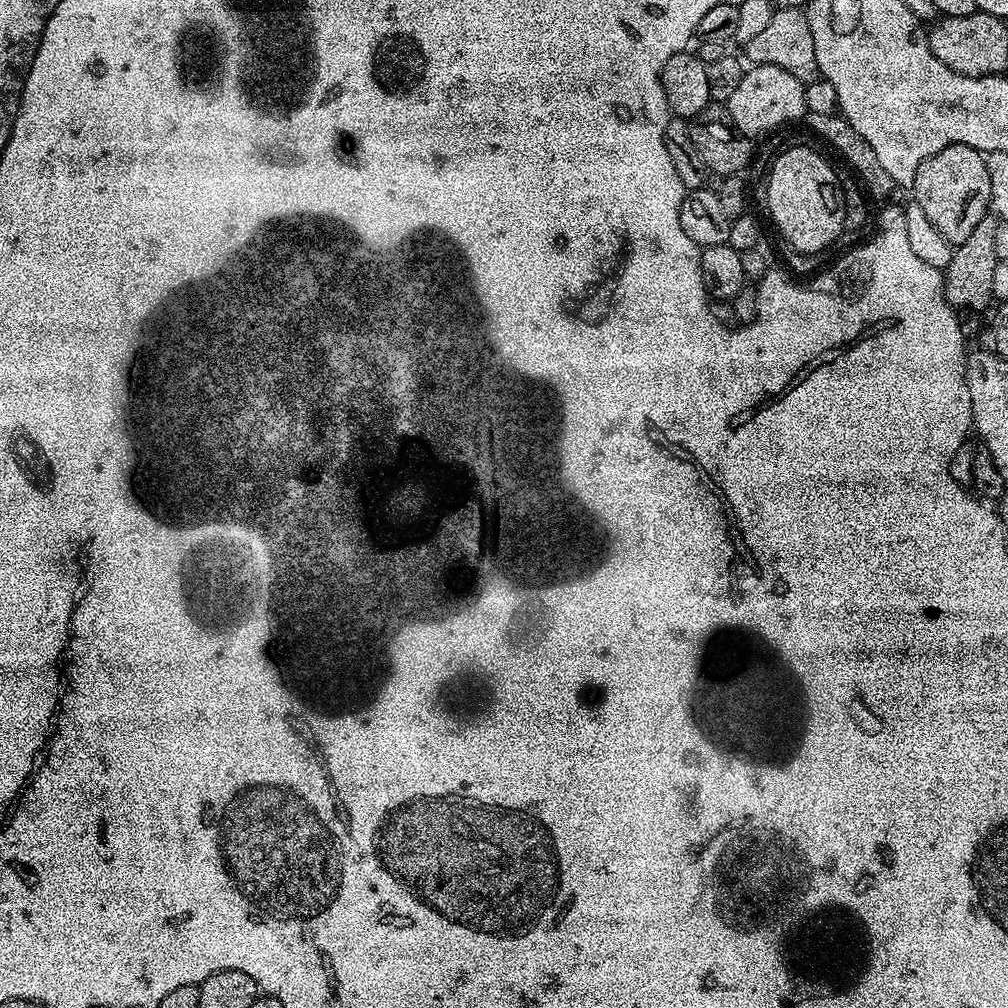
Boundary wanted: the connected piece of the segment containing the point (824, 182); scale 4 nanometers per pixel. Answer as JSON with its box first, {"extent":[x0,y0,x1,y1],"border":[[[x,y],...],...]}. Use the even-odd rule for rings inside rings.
{"extent":[768,148,844,252],"border":[[[788,148],[768,172],[768,212],[776,228],[800,252],[820,252],[844,232],[844,199],[837,169],[832,169],[812,148]]]}

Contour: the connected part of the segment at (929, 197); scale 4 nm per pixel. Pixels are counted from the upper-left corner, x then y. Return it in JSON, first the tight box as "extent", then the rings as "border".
{"extent":[911,144,992,246],"border":[[[951,144],[946,150],[938,150],[914,174],[911,195],[916,195],[916,204],[928,224],[952,246],[966,242],[974,228],[989,215],[992,207],[990,194],[990,170],[986,170],[985,153],[965,144]]]}

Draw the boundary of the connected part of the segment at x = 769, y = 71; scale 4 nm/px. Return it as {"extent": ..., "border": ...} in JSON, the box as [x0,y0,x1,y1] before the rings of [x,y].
{"extent":[726,64,805,138],"border":[[[757,64],[745,71],[742,82],[738,82],[734,94],[730,94],[726,107],[737,130],[743,136],[757,138],[763,132],[772,132],[805,115],[805,87],[805,81],[794,78],[794,74],[786,74],[786,70],[778,70],[778,66]]]}

